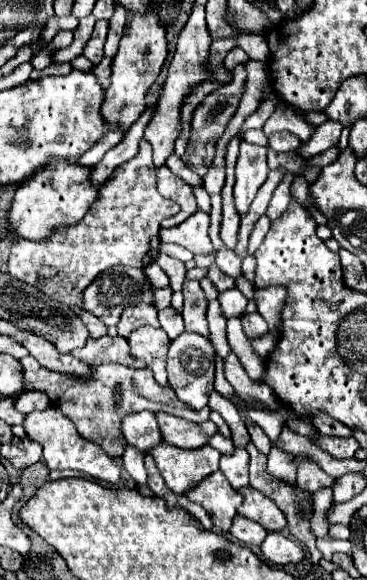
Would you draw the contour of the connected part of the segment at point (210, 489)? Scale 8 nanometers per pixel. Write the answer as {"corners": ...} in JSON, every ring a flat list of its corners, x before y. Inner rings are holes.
{"corners":[[216,471,212,475,208,475,206,479,202,479,198,483,198,487,186,491,186,497,198,505,202,505,216,531,222,531,224,535,230,529,230,523,238,511,238,507,242,505,242,495,238,491,234,491,230,487,230,483,226,481,226,477,222,475,222,471]]}

